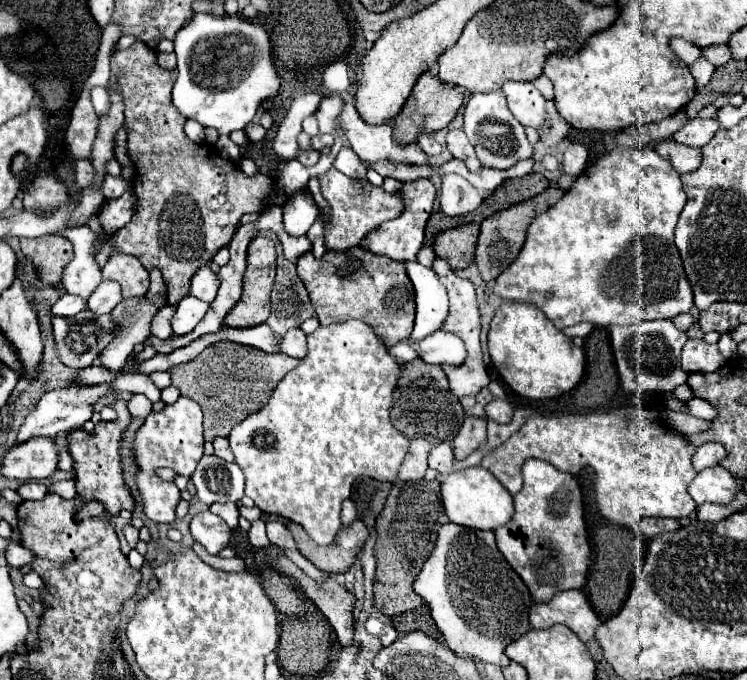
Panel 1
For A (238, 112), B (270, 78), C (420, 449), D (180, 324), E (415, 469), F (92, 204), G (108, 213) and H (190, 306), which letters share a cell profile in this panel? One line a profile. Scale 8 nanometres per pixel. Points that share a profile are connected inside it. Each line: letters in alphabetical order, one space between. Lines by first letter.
A B
C E
D H
F
G

